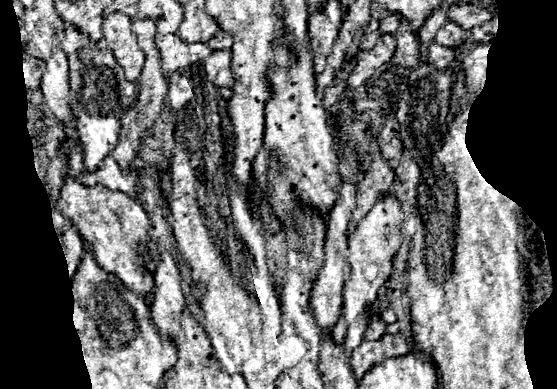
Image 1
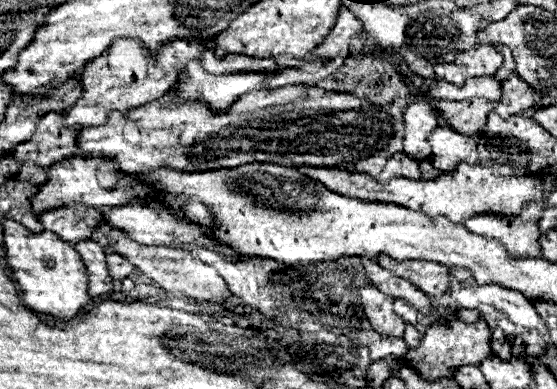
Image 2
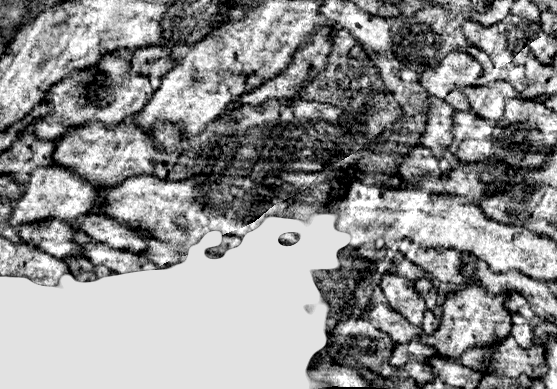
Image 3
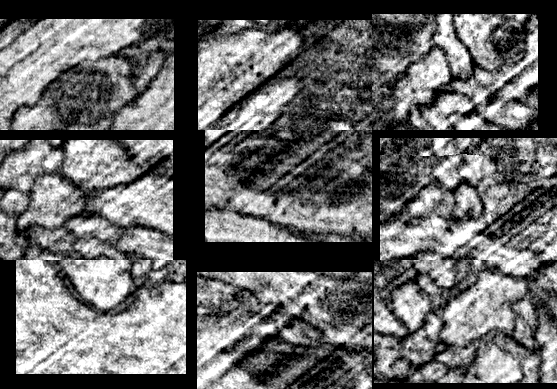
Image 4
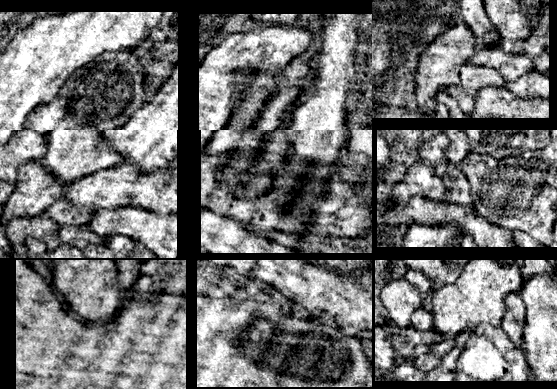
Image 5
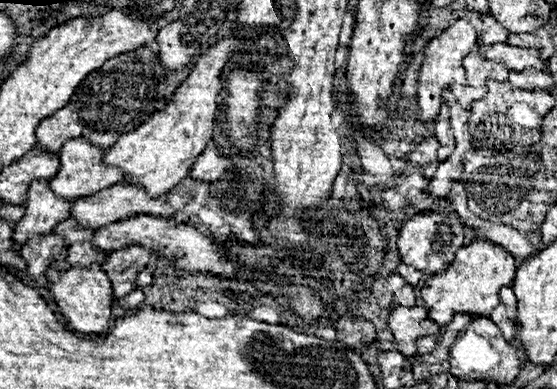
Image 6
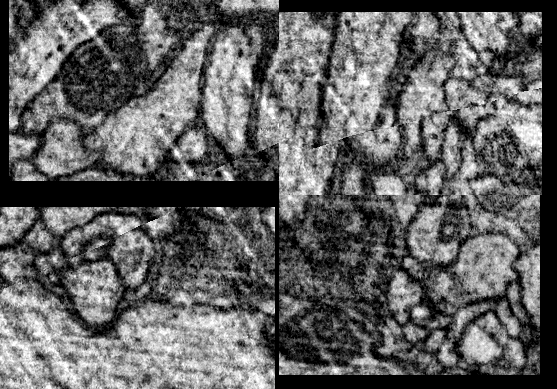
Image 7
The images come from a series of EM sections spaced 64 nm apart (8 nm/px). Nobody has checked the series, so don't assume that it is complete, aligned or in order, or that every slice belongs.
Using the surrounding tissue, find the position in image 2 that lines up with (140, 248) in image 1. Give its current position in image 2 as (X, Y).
(268, 45)

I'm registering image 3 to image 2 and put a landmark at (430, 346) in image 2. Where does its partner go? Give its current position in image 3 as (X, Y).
(447, 334)

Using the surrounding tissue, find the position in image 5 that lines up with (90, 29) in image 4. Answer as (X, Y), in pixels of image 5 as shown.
(108, 23)

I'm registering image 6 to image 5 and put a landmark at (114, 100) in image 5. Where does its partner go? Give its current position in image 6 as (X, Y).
(129, 104)

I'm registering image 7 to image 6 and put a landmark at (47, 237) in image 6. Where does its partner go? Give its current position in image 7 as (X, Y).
(23, 239)

